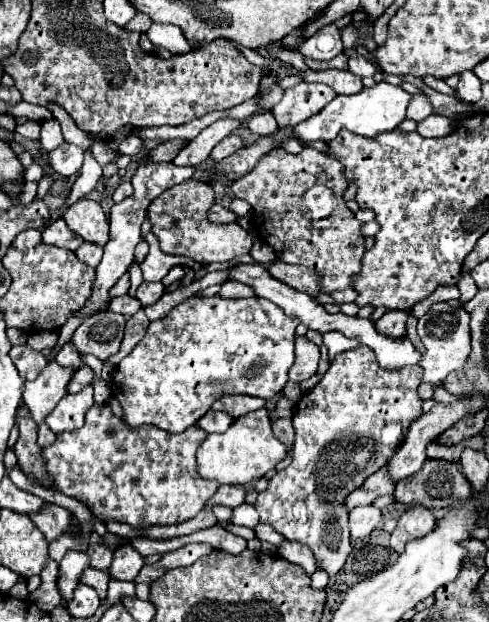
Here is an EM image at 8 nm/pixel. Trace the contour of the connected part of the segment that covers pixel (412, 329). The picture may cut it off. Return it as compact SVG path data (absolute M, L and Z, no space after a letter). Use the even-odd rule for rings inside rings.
M409 313L409 319L407 319L407 337L411 337L411 341L415 343L415 347L417 347L419 353L425 351L421 339L419 339L419 335L417 335L417 319L415 319L411 313Z

